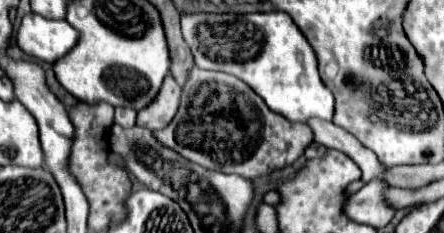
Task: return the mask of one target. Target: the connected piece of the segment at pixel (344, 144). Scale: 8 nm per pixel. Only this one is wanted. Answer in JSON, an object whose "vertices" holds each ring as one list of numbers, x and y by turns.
{"vertices":[[310,120,308,126,314,132,314,142,326,144,326,148,340,150,346,156,374,156,374,152,368,150,368,148,364,148,350,132,346,132,344,128,332,124,332,122]]}

